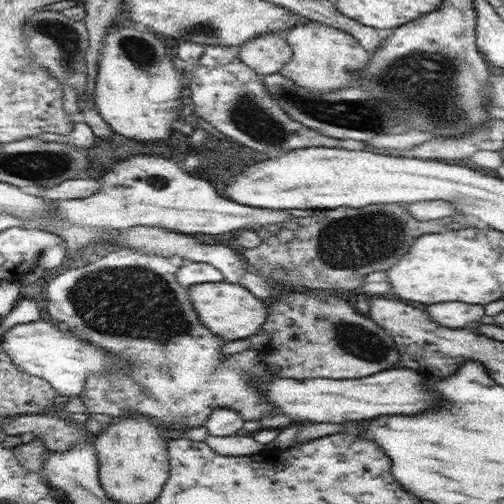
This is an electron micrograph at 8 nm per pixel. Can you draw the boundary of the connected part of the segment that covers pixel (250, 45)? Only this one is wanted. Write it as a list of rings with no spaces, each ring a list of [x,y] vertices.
[[[286,32],[261,35],[239,48],[239,57],[259,76],[281,73],[292,58]]]

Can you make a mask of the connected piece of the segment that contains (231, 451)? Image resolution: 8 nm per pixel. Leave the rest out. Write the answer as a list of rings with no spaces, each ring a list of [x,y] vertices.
[[[208,434],[206,442],[216,454],[222,456],[248,456],[257,455],[265,451],[265,445],[254,440],[253,434],[230,435],[230,436],[214,436]]]

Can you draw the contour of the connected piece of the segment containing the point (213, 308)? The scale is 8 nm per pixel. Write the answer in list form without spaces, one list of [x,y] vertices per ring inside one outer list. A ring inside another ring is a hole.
[[[240,282],[200,283],[190,286],[190,301],[198,312],[202,324],[206,325],[214,335],[222,337],[226,341],[248,338],[260,333],[262,325],[268,316],[268,306],[265,301],[251,294]]]

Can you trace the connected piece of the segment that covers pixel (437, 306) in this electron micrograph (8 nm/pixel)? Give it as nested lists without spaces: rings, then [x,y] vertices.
[[[442,301],[420,307],[430,314],[432,320],[450,328],[464,328],[468,322],[480,321],[484,316],[484,307],[460,301]]]

